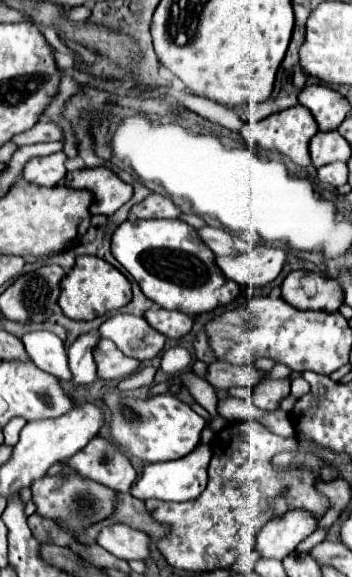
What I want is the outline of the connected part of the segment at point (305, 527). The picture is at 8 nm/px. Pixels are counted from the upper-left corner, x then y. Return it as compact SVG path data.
M289 511L269 521L259 533L255 549L265 559L285 559L295 547L315 531L317 519L305 511Z

